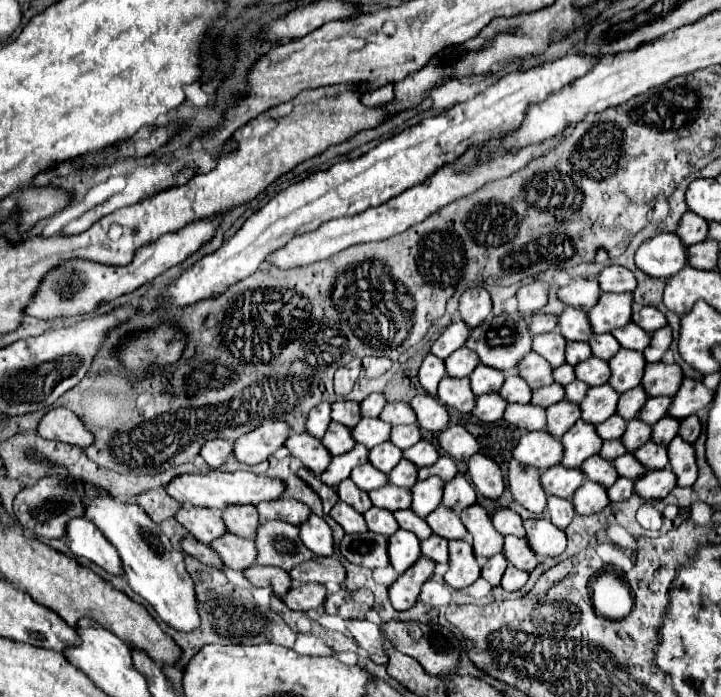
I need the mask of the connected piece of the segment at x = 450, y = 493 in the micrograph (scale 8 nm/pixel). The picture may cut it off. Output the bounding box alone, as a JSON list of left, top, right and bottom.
[443,474,475,514]

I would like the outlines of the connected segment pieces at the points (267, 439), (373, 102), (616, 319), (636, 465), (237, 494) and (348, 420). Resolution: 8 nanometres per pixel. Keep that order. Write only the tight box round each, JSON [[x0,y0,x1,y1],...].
[[233,420,291,464],[361,82,395,108],[587,292,633,334],[613,454,647,480],[165,470,285,510],[331,400,359,428]]

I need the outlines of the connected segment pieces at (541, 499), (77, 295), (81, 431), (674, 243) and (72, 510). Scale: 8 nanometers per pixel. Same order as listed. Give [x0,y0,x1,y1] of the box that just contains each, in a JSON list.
[[507,460,547,514],[23,216,221,320],[37,408,93,448],[635,234,687,280],[13,476,85,540]]

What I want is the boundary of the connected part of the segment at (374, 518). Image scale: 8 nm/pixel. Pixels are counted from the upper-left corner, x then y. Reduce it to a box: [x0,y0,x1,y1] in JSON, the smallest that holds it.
[365,508,399,536]

